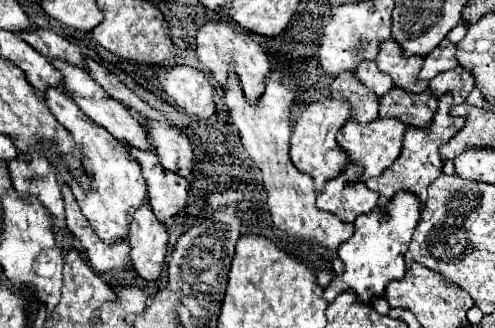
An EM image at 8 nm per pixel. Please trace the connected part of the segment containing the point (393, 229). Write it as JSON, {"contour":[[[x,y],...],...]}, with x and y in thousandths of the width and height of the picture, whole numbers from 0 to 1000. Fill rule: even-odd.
{"contour":[[[802,591],[786,628],[762,628],[745,652],[725,652],[717,671],[717,713],[685,750],[685,787],[697,799],[697,829],[681,841],[669,872],[685,872],[693,884],[717,884],[729,921],[745,927],[754,902],[774,902],[778,872],[790,854],[810,854],[818,841],[818,774],[826,762],[826,738],[838,689],[851,671],[851,610],[834,604],[834,591]],[[770,640],[786,652],[778,677],[770,677]]]}

